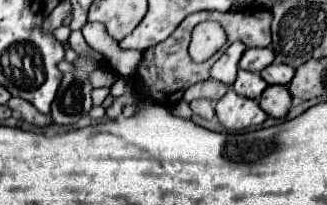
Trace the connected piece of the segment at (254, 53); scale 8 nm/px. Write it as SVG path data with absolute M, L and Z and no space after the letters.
M247 48L239 62L239 68L251 70L251 72L261 72L263 68L267 68L273 62L273 58L275 58L275 54L271 48Z

